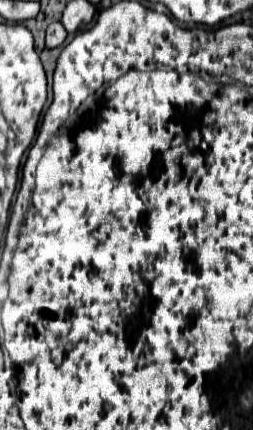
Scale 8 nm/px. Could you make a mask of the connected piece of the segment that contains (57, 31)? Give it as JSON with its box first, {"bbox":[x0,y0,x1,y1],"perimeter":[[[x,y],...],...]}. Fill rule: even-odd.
{"bbox":[45,23,67,49],"perimeter":[[[51,23],[51,25],[49,25],[49,29],[47,29],[45,45],[47,45],[49,49],[53,49],[53,47],[63,45],[63,41],[65,41],[65,39],[67,39],[67,31],[65,31],[65,27],[63,27],[61,23]]]}

